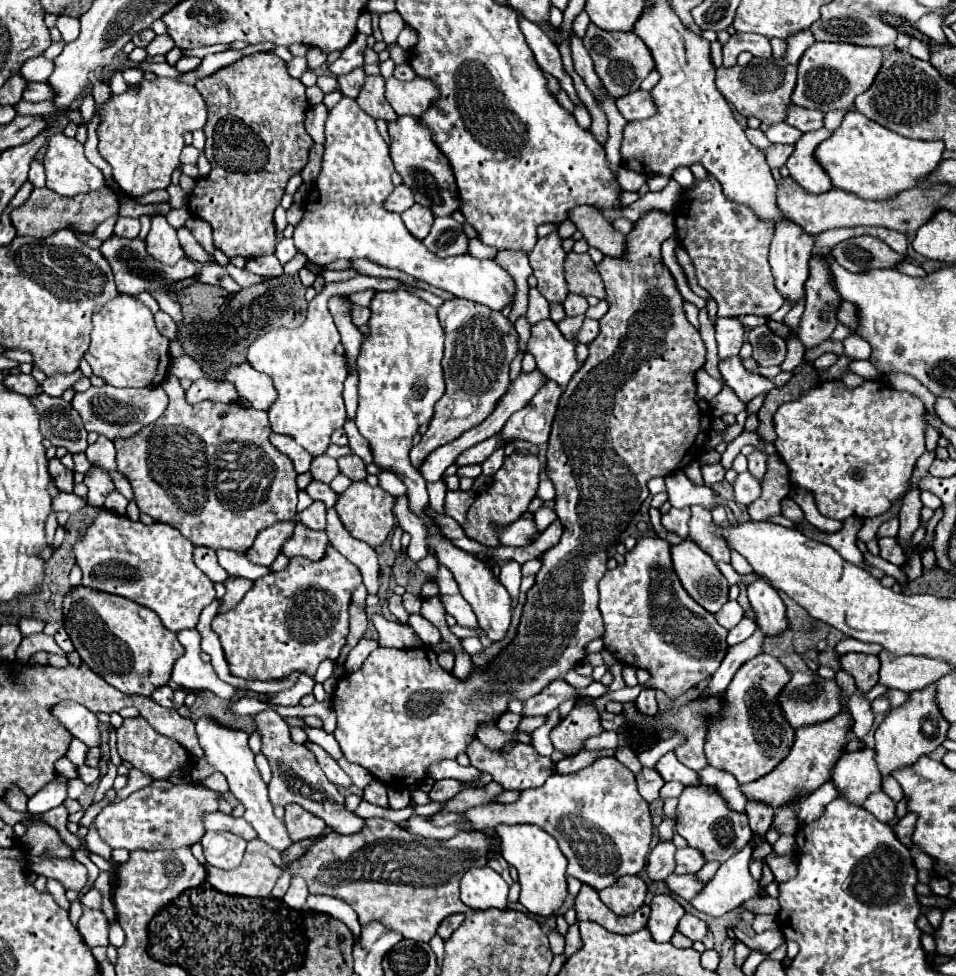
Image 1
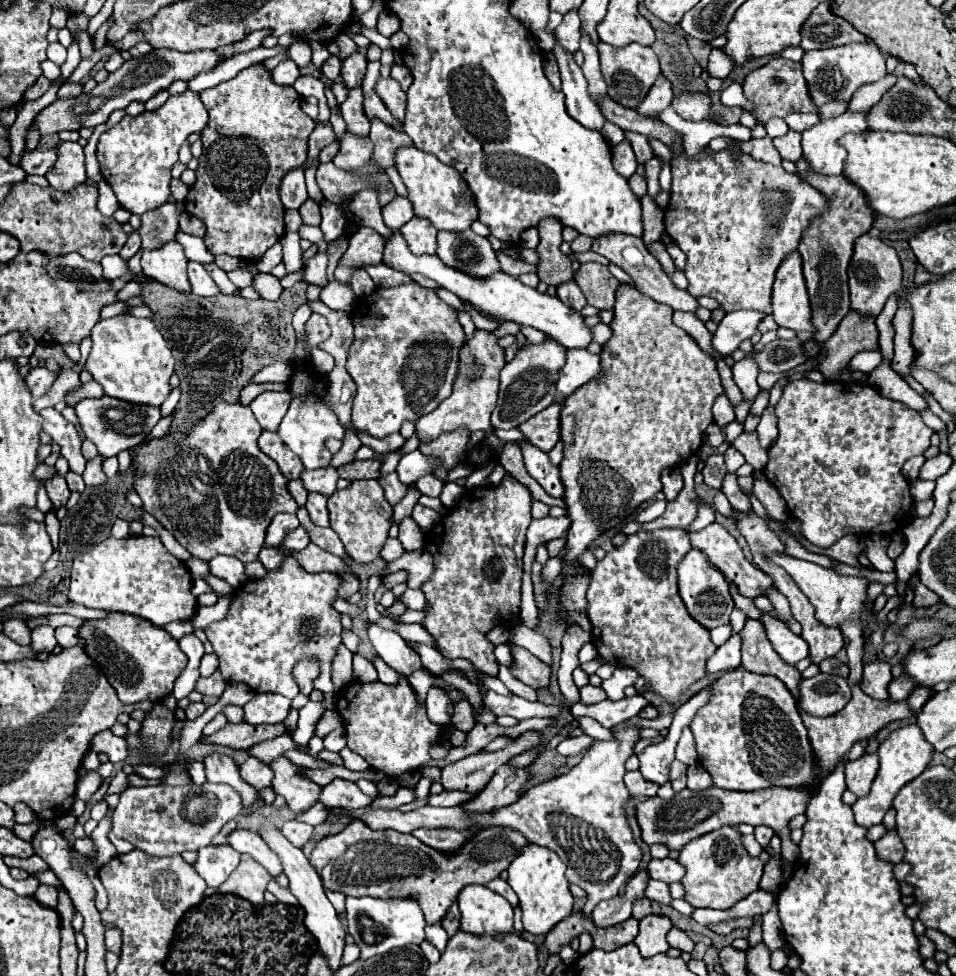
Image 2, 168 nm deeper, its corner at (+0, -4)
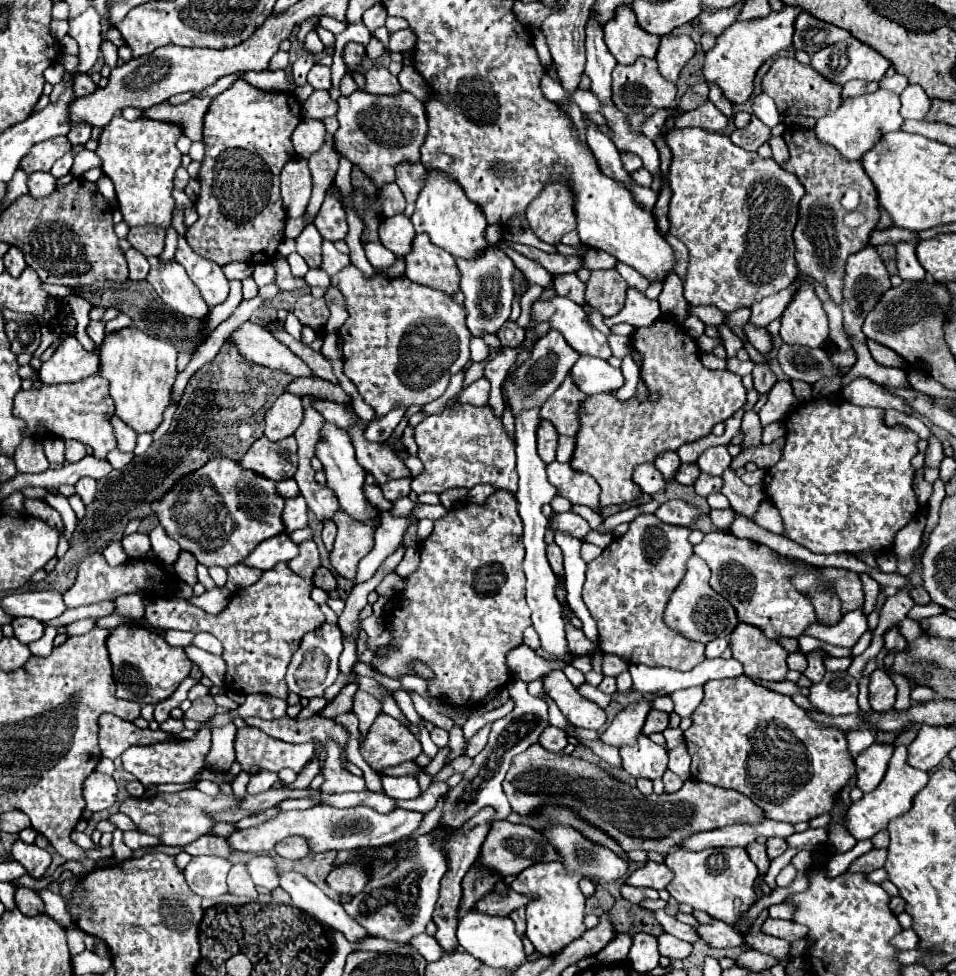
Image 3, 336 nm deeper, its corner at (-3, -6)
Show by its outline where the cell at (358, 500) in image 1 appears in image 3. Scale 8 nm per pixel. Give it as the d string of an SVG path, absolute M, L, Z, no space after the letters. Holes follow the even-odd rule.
M337 511L333 519L339 527L335 547L331 551L331 565L339 577L353 579L357 563L373 549L373 527L357 523L343 511Z

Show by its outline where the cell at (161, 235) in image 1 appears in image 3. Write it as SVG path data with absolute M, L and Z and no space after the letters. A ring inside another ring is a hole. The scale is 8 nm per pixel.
M155 256L147 259L150 265L147 281L155 287L161 301L185 317L205 319L209 305L205 303L197 285L189 279L185 269L177 261L161 265Z

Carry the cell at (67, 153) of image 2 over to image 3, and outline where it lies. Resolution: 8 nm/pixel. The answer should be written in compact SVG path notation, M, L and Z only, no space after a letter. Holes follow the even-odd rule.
M83 149L83 151L75 157L75 163L73 163L71 173L73 173L75 177L81 177L87 169L93 169L93 167L101 167L101 159L99 159L93 151Z

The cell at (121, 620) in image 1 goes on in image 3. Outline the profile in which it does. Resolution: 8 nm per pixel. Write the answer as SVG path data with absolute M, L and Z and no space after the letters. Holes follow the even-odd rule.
M119 625L111 631L107 639L109 657L113 663L113 675L117 683L117 697L135 701L135 703L159 703L173 695L179 683L189 677L193 663L185 657L181 647L169 645L161 635L145 629L145 627L127 627Z

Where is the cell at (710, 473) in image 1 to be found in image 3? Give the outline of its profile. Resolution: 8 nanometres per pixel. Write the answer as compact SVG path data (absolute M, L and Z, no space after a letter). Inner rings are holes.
M723 445L709 447L699 455L697 465L701 471L705 471L709 475L721 475L731 465L731 455L729 455L727 447L723 447Z

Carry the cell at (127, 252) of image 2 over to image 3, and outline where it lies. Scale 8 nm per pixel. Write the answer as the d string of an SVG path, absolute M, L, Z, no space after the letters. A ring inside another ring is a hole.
M129 249L129 251L125 251L125 259L129 265L129 279L131 281L141 281L147 277L149 263L147 263L145 255L141 255L137 249Z

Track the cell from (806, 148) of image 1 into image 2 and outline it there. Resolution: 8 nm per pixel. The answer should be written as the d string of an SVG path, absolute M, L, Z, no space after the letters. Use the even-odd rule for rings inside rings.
M844 113L840 117L834 117L834 119L828 119L828 121L820 121L816 123L812 129L806 129L802 133L802 149L804 149L804 159L808 163L808 173L818 173L818 175L824 175L824 177L832 177L832 175L842 175L842 167L844 167L844 159L846 159L846 151L838 145L838 139L846 133L862 133L868 129L866 125L866 119L864 119L866 113Z

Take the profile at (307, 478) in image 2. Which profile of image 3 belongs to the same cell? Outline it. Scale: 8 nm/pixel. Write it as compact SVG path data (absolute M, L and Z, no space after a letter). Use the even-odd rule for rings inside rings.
M299 457L299 469L297 469L293 479L297 481L299 491L305 497L309 509L315 513L317 521L323 523L327 519L333 519L333 515L339 511L339 503L337 503L331 489L315 483L313 475L315 475L315 471L311 469L311 459L309 459L309 463L305 463L305 471L303 471L301 469L301 457Z

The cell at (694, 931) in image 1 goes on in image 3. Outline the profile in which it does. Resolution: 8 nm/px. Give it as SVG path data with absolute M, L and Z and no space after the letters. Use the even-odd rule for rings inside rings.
M663 933L657 937L657 943L659 943L659 953L663 957L669 957L669 959L685 959L689 957L693 945L687 943L687 941L681 941L669 933Z

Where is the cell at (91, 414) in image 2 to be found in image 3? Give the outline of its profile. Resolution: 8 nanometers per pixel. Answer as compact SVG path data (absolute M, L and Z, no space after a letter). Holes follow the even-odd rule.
M111 417L111 425L113 425L115 435L117 435L117 449L133 451L135 449L135 441L137 441L137 433L117 417Z

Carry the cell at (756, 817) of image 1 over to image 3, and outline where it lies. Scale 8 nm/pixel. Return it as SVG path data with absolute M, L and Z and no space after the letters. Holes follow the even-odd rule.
M775 837L767 841L767 857L769 859L775 859L777 855L781 855L785 851L787 851L787 841L781 841L781 839L775 839Z

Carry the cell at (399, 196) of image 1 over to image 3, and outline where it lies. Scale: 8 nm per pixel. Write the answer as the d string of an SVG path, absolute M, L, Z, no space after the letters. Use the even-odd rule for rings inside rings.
M403 213L385 219L381 223L381 227L379 227L379 239L381 239L381 243L389 251L393 251L397 257L405 257L409 253L413 237L415 237L413 223Z

